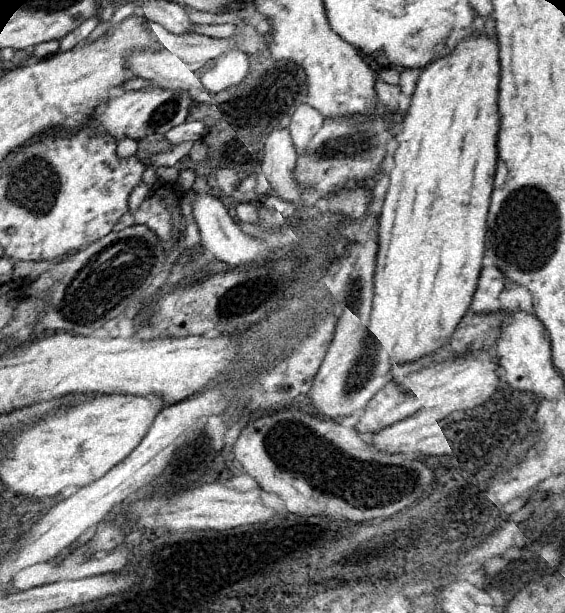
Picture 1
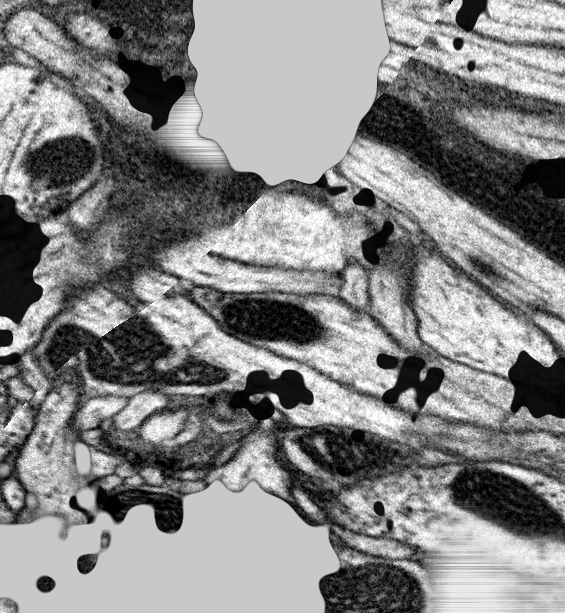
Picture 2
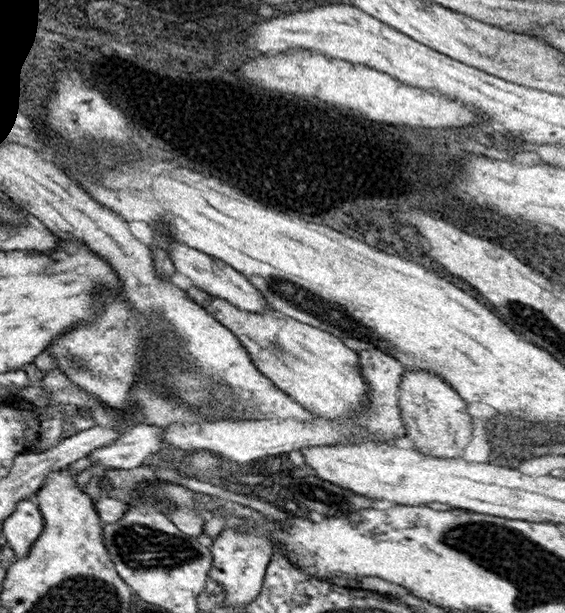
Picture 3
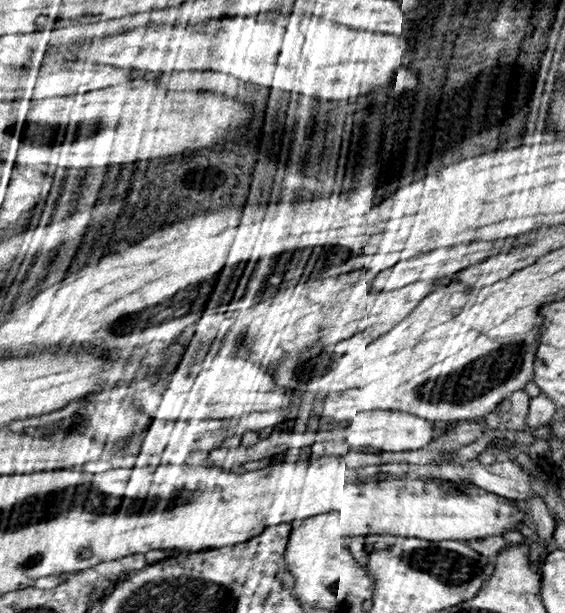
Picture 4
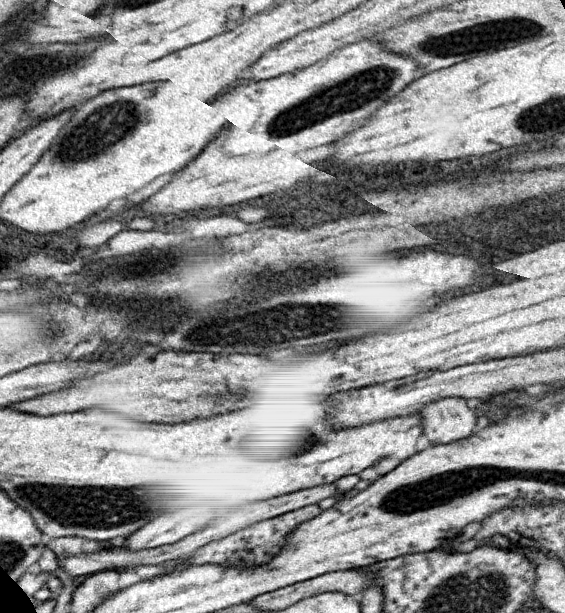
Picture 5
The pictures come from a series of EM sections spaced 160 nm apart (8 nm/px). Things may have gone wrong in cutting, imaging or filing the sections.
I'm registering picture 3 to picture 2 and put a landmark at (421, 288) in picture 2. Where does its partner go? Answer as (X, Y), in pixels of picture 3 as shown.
(464, 345)

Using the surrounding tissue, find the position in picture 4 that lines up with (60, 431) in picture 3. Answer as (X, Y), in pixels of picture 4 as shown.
(505, 453)

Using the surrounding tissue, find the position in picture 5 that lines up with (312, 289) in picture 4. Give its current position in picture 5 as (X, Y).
(229, 361)

